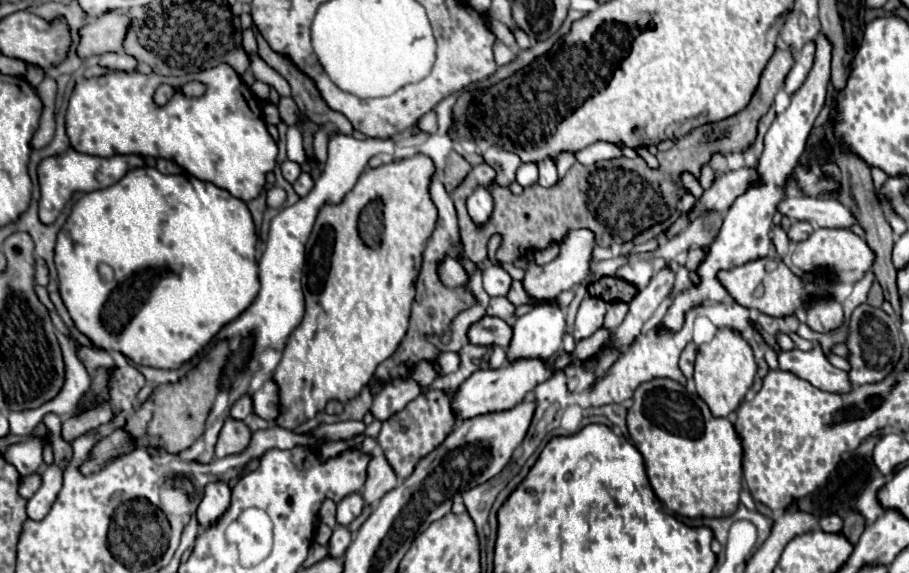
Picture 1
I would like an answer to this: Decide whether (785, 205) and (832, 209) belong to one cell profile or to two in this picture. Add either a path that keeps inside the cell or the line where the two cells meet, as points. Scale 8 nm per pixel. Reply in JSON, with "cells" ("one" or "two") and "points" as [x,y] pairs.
{"cells":"one","points":[[796,203]]}

